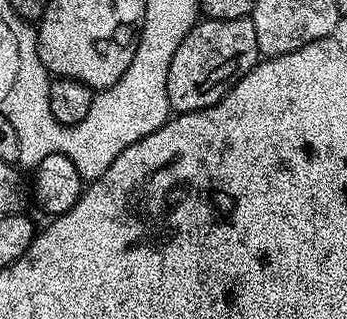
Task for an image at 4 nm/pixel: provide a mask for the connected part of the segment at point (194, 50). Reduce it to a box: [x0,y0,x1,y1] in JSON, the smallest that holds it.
[168,16,260,114]

